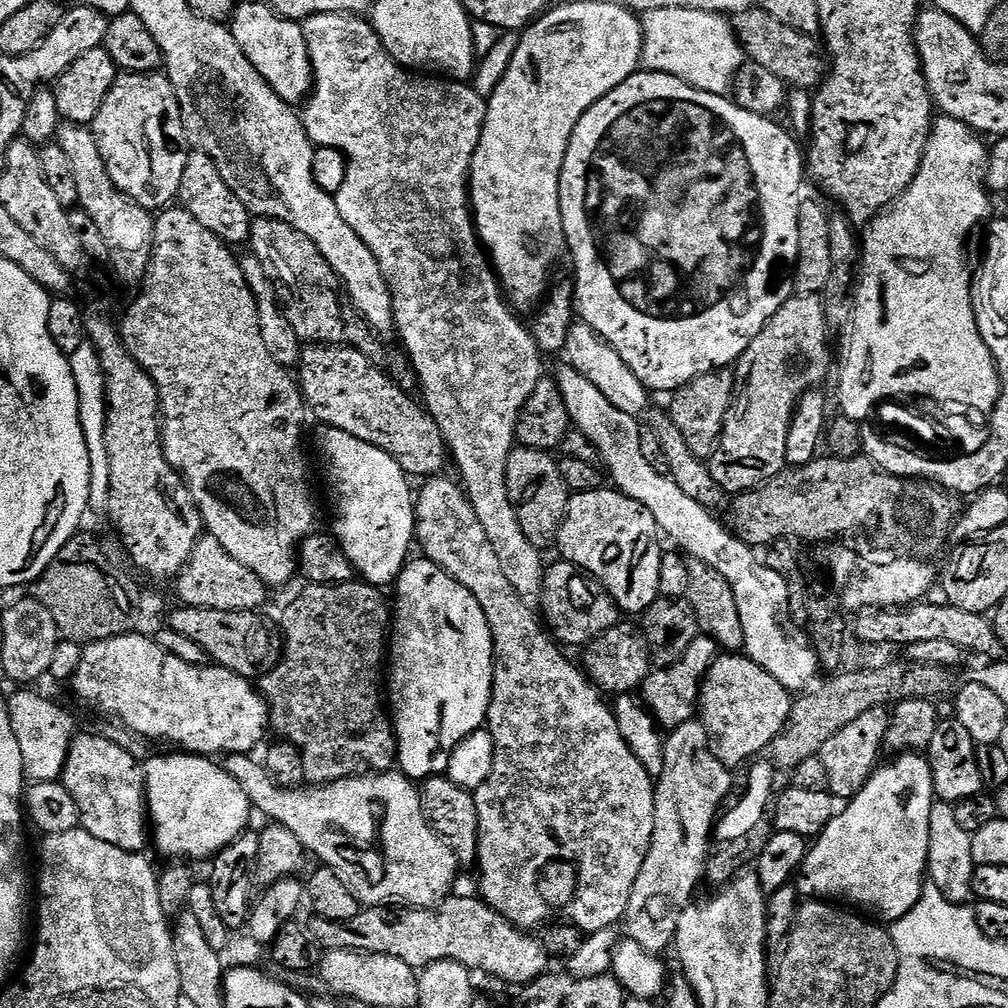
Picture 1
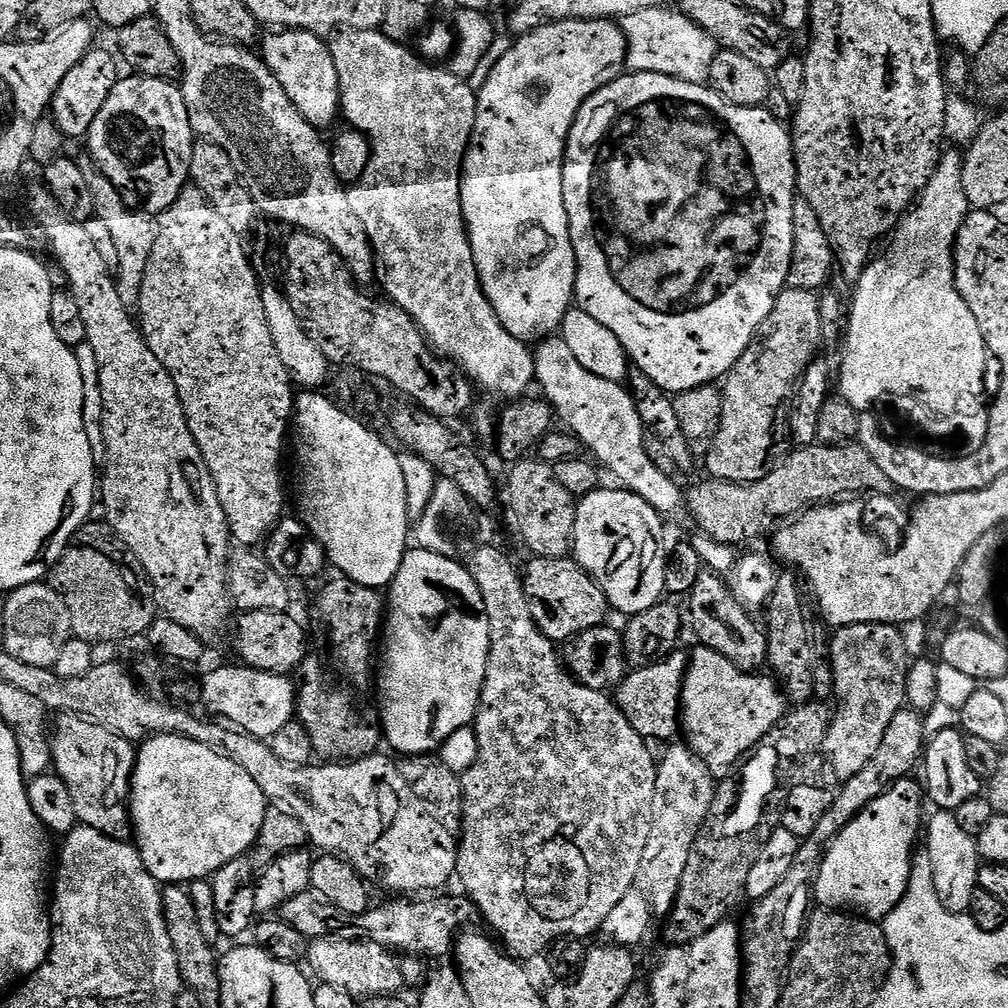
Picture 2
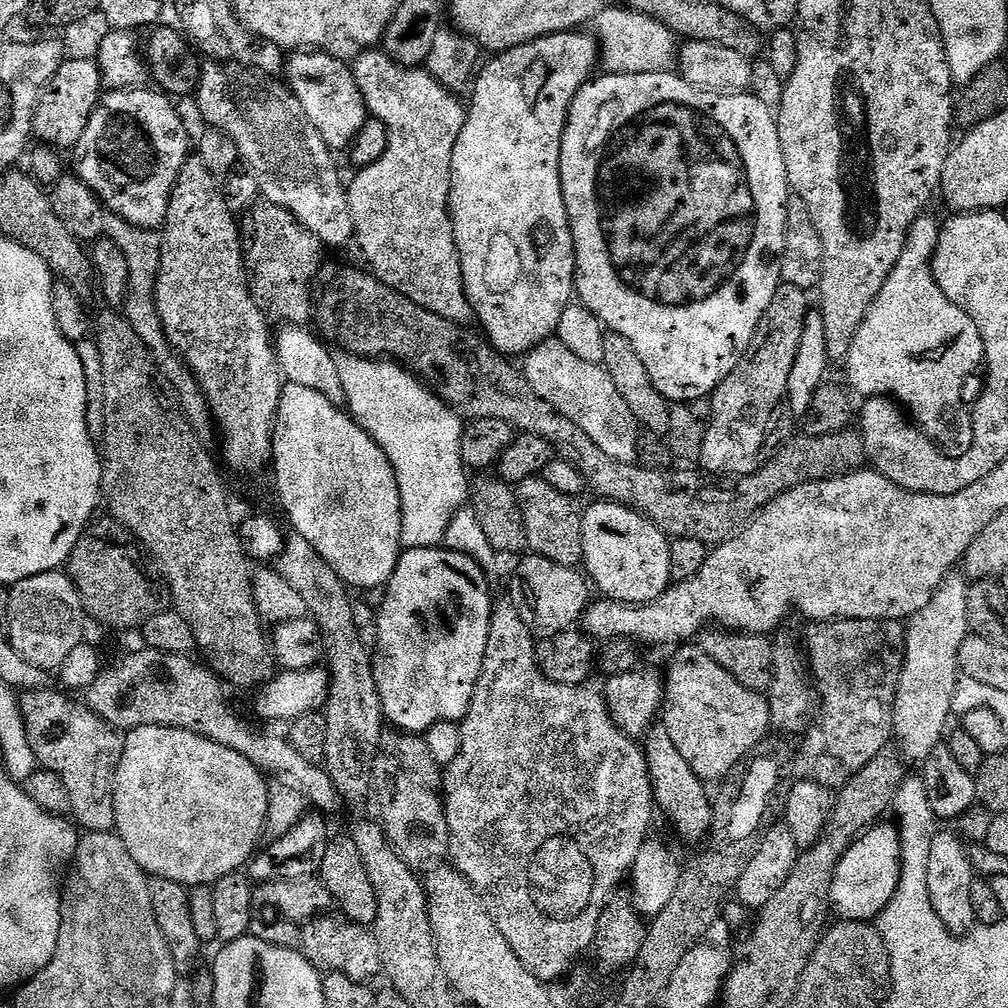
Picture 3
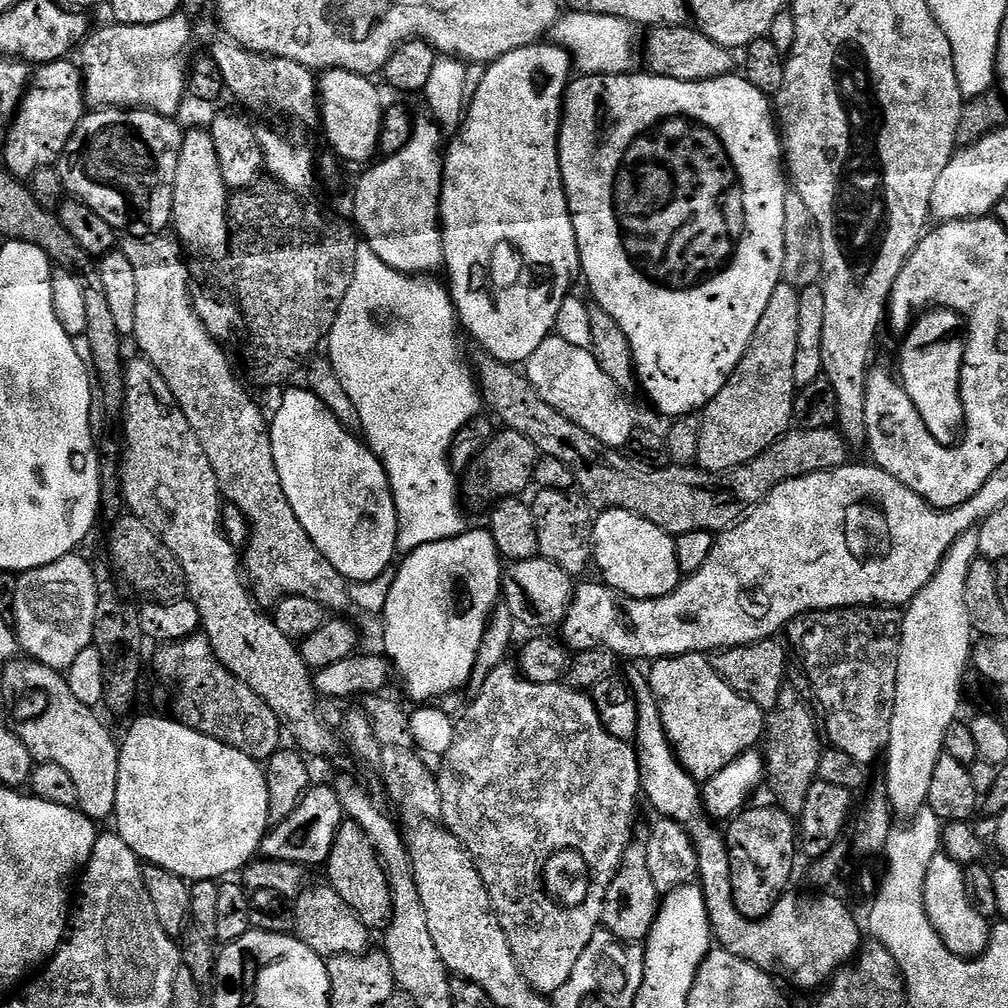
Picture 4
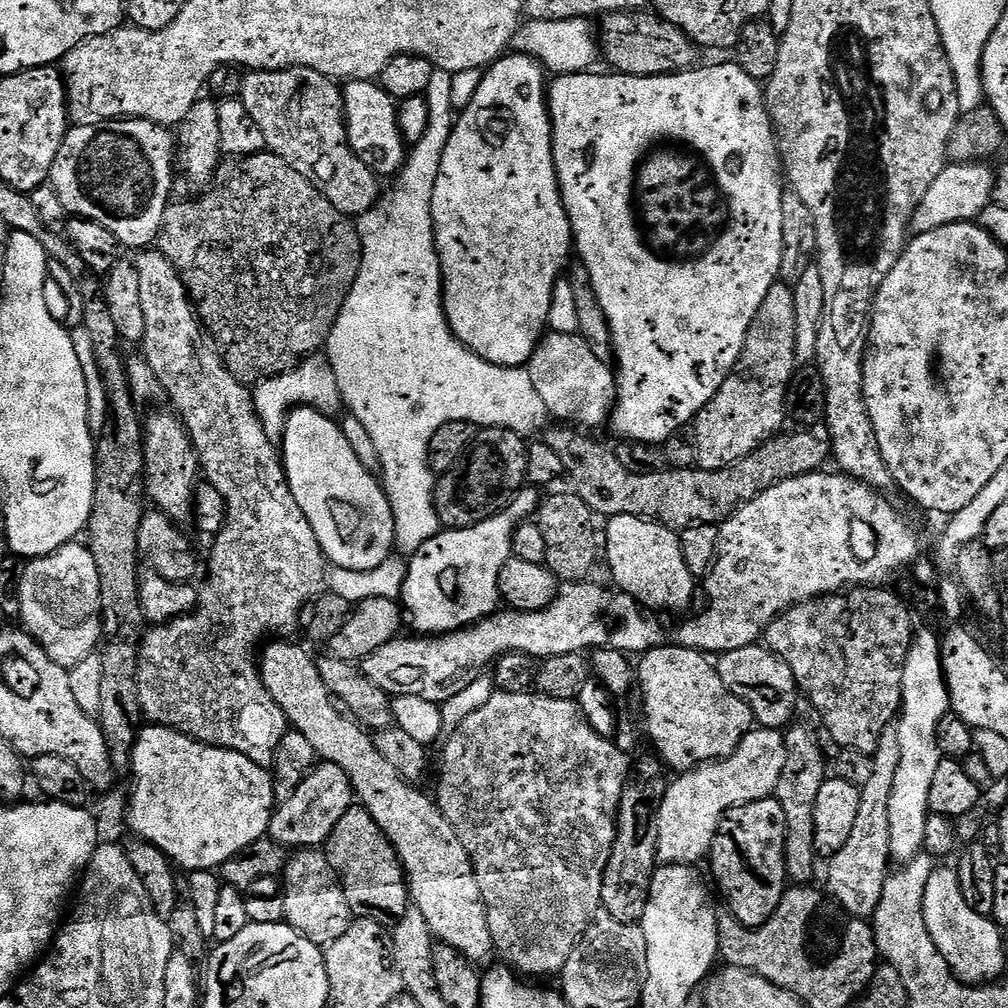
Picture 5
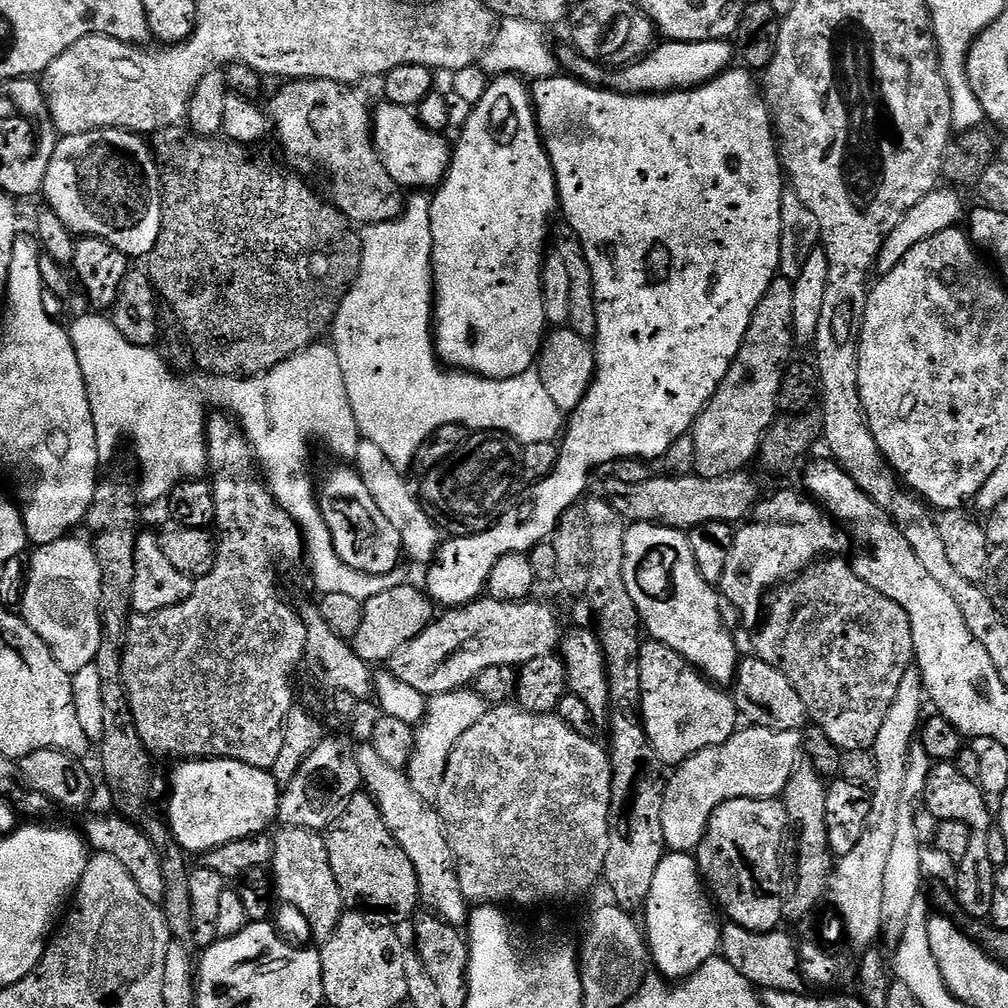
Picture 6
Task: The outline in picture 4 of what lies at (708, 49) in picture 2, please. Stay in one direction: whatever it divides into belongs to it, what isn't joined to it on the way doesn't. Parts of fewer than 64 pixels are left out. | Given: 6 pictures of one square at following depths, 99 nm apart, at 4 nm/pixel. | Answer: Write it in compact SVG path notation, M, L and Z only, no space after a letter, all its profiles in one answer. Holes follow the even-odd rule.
M565 11L552 27L551 43L565 48L577 73L585 76L622 76L633 71L632 63L638 60L638 40L633 25L622 18L610 18L606 14Z

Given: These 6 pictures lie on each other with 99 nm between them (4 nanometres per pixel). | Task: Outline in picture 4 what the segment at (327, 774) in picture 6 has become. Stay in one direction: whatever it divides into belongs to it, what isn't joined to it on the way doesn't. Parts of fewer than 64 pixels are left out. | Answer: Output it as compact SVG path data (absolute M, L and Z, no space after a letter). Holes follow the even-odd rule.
M319 784L309 788L300 805L294 810L294 814L286 818L286 822L269 827L259 848L259 855L263 859L294 862L305 866L327 865L328 856L334 846L334 838L346 817L335 787L328 785L327 788L326 785Z

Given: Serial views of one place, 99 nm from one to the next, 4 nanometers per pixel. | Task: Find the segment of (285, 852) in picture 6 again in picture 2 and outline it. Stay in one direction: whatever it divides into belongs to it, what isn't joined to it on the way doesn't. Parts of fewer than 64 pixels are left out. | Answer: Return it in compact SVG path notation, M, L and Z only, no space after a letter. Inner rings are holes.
M344 934L323 936L308 945L307 966L312 967L311 975L321 984L338 986L346 994L357 998L369 996L394 996L405 987L400 969L400 960L387 948L369 940L349 938Z

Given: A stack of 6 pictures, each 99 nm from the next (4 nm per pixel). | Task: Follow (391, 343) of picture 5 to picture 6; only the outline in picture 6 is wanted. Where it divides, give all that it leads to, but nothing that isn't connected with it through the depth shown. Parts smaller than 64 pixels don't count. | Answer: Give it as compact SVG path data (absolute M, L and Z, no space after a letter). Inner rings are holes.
M412 194L405 199L404 211L398 218L366 224L359 229L364 249L358 278L346 294L330 329L330 343L342 366L346 398L350 398L350 410L354 410L354 422L358 422L361 437L374 442L374 446L381 448L386 458L401 470L411 469L422 442L426 442L434 430L447 424L460 424L477 432L504 432L520 441L521 445L553 442L566 424L565 413L550 398L546 386L542 386L539 371L491 380L473 372L449 370L442 366L434 343L431 205L431 195Z

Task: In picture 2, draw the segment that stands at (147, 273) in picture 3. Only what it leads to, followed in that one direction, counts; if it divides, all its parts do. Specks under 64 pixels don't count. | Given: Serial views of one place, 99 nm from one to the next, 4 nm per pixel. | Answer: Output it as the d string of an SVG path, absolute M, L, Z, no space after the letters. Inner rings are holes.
M91 159L79 161L82 174L86 178L86 186L90 186L90 198L94 198L95 219L106 226L110 238L114 238L114 247L118 249L118 266L114 269L114 279L118 286L118 298L122 298L125 308L132 310L140 303L140 287L146 274L146 262L150 258L150 250L154 250L156 225L147 215L133 210L115 186L100 173L100 169Z

